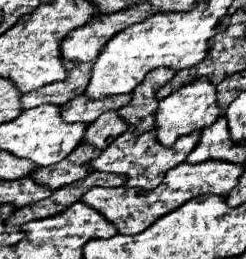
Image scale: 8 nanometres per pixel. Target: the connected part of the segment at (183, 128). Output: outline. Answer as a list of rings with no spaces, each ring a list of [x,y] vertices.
[[[197,78],[195,82],[175,90],[171,96],[159,102],[159,110],[155,112],[157,132],[159,132],[157,140],[163,146],[173,146],[179,136],[191,134],[193,130],[203,130],[219,116],[223,116],[223,112],[219,112],[219,104],[217,104],[217,88],[209,82],[209,78]]]

